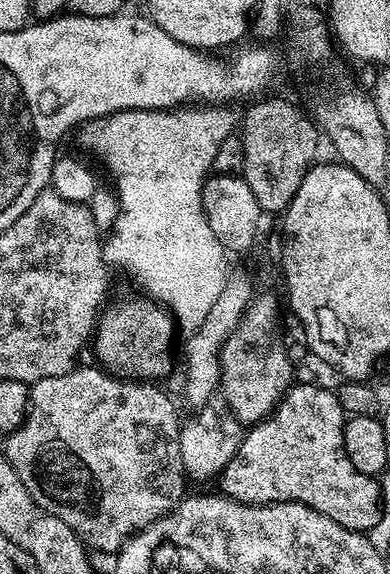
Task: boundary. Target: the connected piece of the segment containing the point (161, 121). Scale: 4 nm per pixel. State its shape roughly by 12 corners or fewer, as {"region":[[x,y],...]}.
{"region":[[227,108],[77,128],[115,179],[105,240],[196,332],[229,276],[203,183]]}

